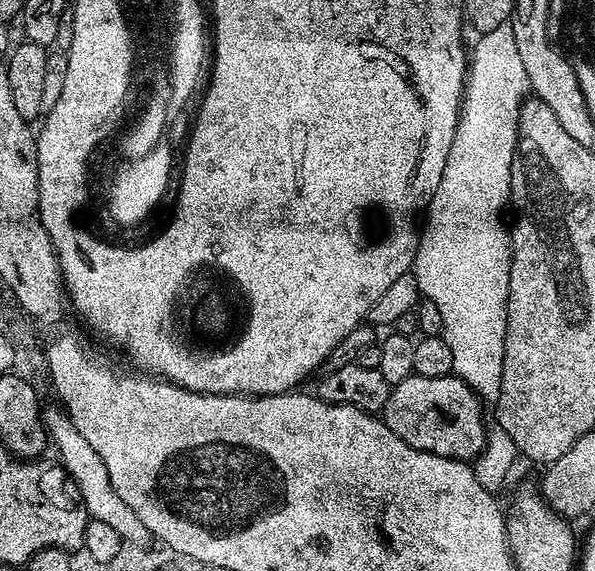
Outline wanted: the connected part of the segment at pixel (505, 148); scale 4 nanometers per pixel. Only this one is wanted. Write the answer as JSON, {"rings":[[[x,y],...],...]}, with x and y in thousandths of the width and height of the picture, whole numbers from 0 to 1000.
{"rings":[[[854,40],[835,47],[829,54],[810,60],[805,70],[797,74],[795,79],[795,102],[788,110],[788,137],[782,149],[782,172],[775,186],[776,198],[771,222],[765,229],[765,249],[758,259],[758,270],[751,280],[751,291],[745,301],[741,320],[734,327],[731,343],[724,347],[714,368],[718,396],[714,392],[709,396],[704,438],[697,441],[697,461],[694,466],[697,492],[706,515],[709,515],[716,525],[731,532],[734,545],[741,548],[741,566],[745,567],[741,588],[748,601],[755,601],[755,615],[761,622],[758,653],[775,662],[800,692],[810,692],[810,688],[837,690],[839,658],[845,648],[849,573],[852,571],[852,518],[855,517],[855,475],[859,473],[859,417],[855,413],[854,396],[850,392],[845,396],[845,366],[849,373],[859,343],[859,287],[866,277],[866,247],[872,242],[872,196],[887,163],[889,144],[882,131],[882,116],[876,112],[876,95],[869,89],[864,42]]]}

